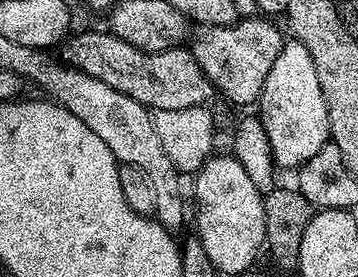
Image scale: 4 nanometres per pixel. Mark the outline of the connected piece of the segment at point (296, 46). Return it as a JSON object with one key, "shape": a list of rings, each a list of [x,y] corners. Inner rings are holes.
{"shape":[[[289,37],[282,42],[281,52],[275,57],[275,65],[271,65],[271,73],[267,73],[267,81],[261,90],[260,107],[259,118],[270,141],[271,151],[278,168],[296,169],[311,157],[315,157],[315,153],[319,153],[319,149],[323,149],[323,145],[330,142],[327,101],[323,97],[323,89],[319,89],[315,61],[311,61],[311,53],[307,53],[307,49],[298,39]]]}

